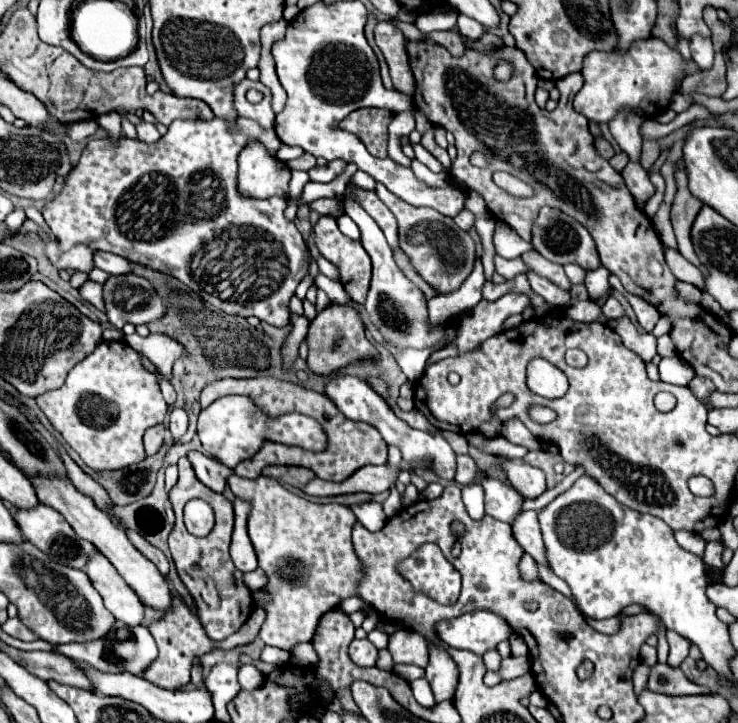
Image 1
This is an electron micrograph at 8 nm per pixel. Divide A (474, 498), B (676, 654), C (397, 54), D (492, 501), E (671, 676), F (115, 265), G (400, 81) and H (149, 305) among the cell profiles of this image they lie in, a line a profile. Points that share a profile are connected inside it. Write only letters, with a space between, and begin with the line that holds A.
A
B
C G
D
E
F
H

